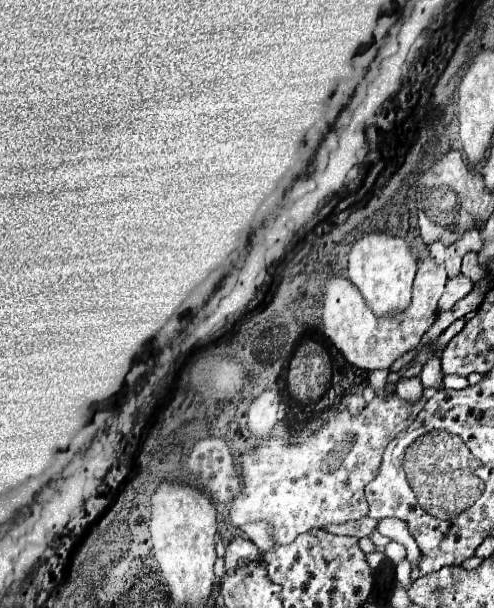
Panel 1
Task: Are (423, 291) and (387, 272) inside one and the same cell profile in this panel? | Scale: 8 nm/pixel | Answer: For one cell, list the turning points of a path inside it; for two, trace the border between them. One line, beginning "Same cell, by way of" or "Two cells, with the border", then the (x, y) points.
Two cells, with the border (350, 281), (358, 287), (368, 306), (379, 317), (381, 315), (388, 315), (390, 312), (405, 310), (410, 305), (414, 278), (419, 262)

